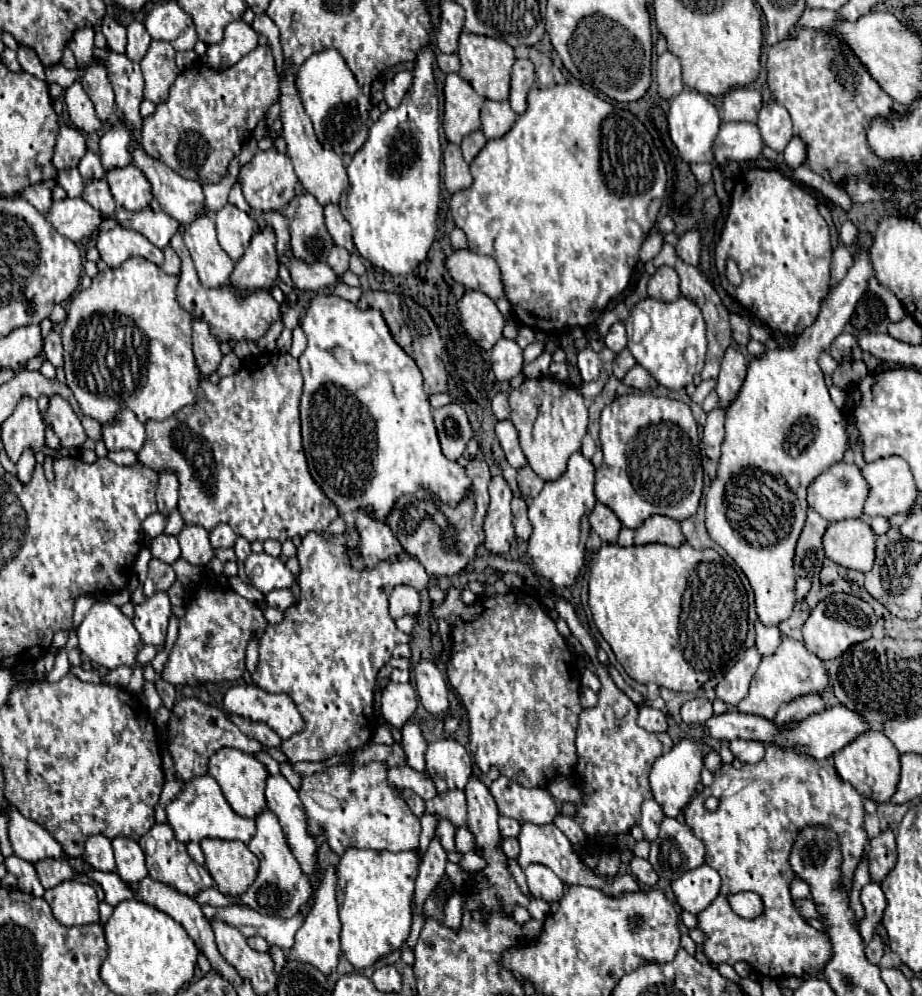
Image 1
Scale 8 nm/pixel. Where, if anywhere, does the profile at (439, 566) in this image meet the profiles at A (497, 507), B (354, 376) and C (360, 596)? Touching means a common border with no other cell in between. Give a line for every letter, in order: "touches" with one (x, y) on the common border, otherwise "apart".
A: touches (487, 511)
B: touches (431, 492)
C: touches (420, 563)

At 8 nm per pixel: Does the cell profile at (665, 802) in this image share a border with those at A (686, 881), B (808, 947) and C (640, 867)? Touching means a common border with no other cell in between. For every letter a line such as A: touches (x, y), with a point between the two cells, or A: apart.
A: apart
B: touches (687, 803)
C: apart

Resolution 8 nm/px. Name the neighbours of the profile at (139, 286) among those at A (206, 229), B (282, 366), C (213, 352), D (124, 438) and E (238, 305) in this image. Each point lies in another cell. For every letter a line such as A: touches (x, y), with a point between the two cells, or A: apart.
A: apart
B: touches (181, 407)
C: touches (192, 347)
D: touches (125, 407)
E: touches (179, 302)

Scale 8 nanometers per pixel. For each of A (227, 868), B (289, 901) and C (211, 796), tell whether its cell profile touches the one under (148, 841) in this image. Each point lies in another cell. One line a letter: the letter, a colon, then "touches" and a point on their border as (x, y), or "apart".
A: touches (209, 874)
B: touches (203, 889)
C: touches (174, 834)

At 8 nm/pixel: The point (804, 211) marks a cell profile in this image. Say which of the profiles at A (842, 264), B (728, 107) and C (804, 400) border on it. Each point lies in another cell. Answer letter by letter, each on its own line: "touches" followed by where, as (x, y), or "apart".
A: touches (830, 267)
B: apart
C: touches (817, 313)

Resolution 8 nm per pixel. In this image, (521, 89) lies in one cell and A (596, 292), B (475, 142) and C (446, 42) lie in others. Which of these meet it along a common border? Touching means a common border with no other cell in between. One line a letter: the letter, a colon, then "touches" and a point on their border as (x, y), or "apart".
A: touches (526, 101)
B: apart
C: apart

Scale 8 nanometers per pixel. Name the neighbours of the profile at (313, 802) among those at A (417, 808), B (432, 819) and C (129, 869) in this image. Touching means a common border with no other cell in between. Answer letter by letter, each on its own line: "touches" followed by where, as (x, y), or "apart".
A: touches (408, 805)
B: touches (419, 834)
C: apart

